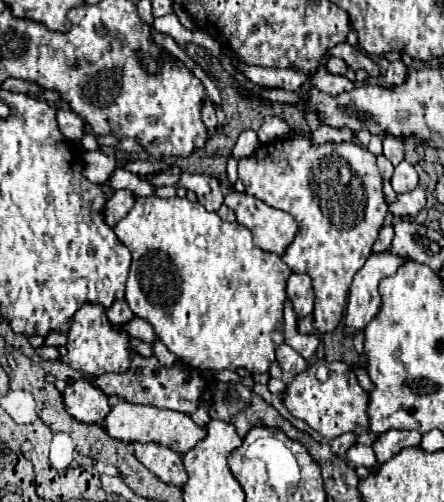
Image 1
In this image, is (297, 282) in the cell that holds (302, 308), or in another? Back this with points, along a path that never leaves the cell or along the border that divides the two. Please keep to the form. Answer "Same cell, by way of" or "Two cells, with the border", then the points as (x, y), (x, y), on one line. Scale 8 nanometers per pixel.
Same cell, by way of (307, 296)

